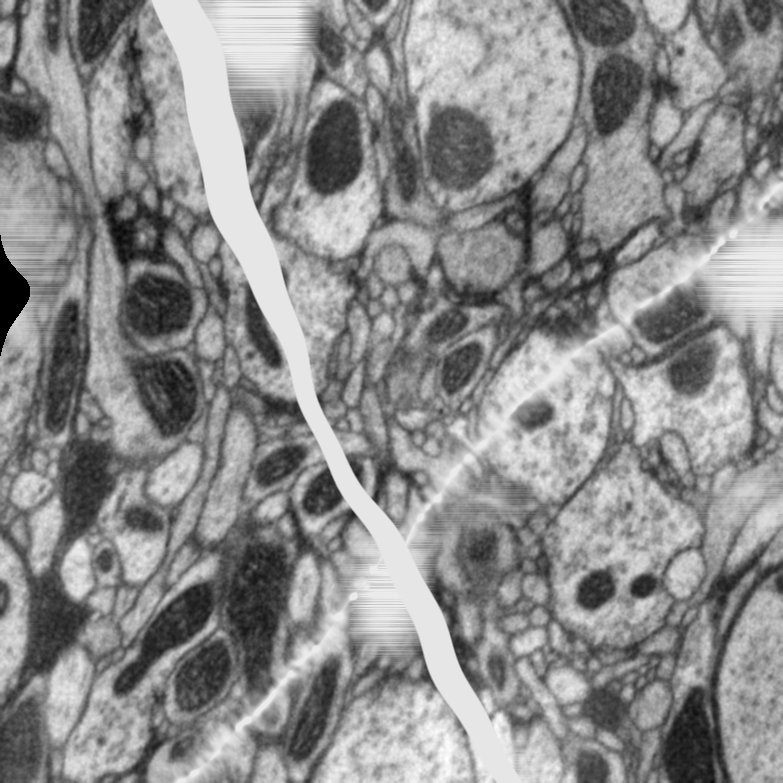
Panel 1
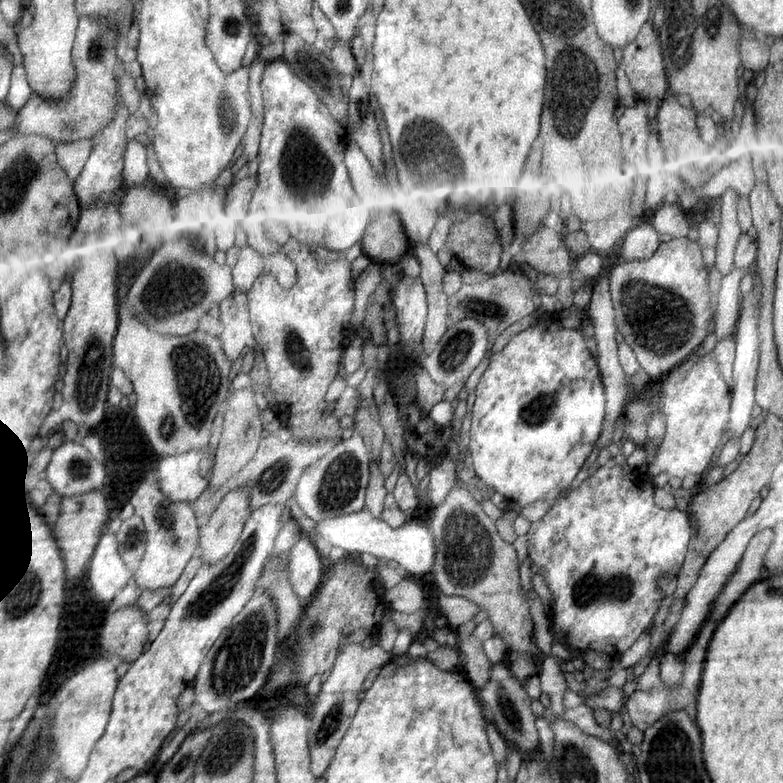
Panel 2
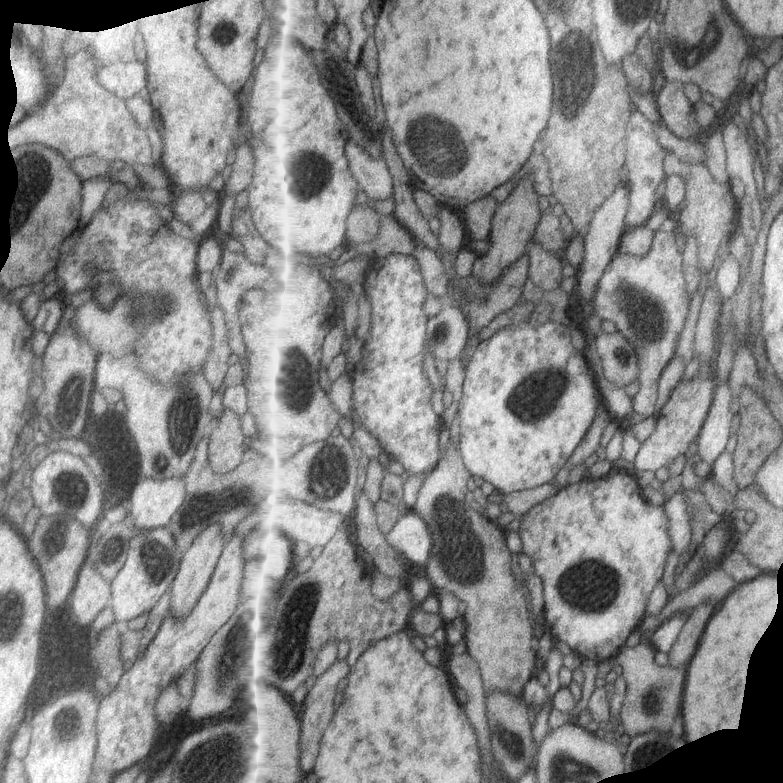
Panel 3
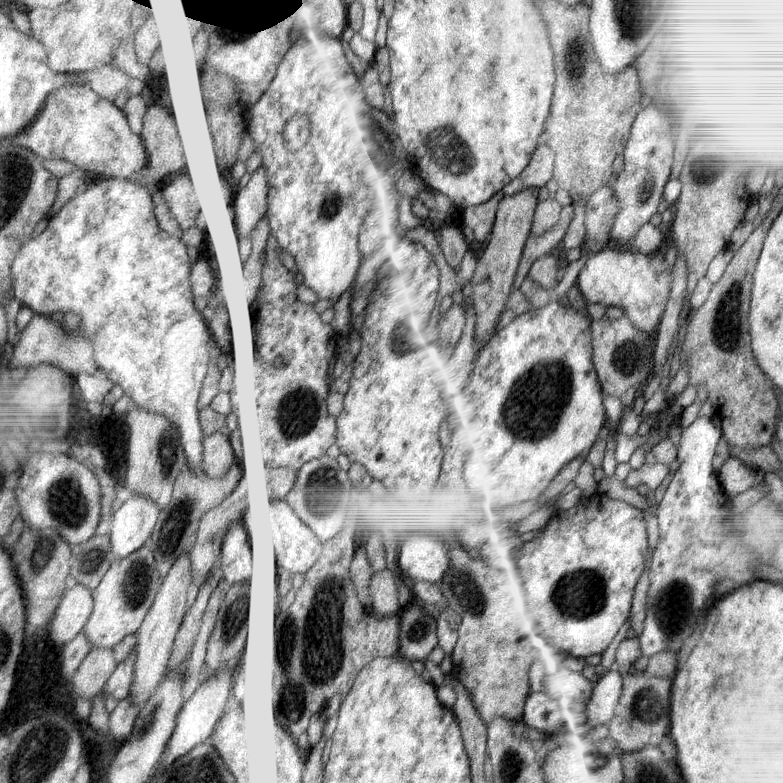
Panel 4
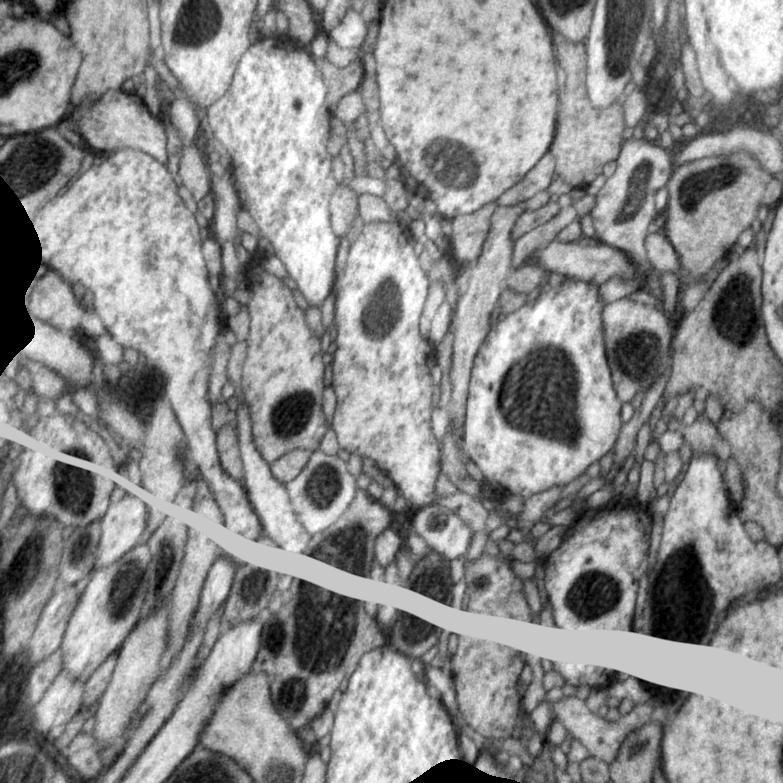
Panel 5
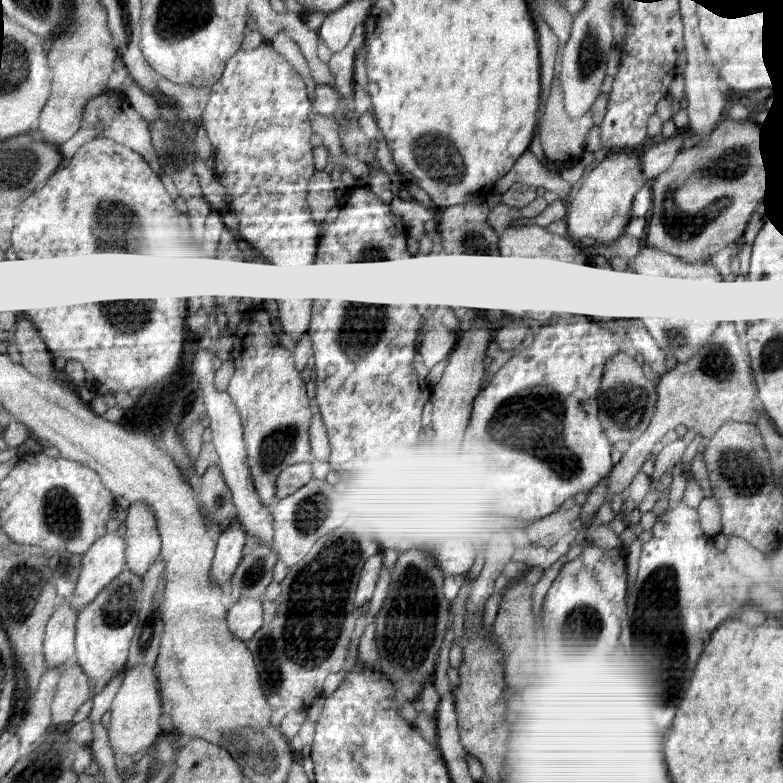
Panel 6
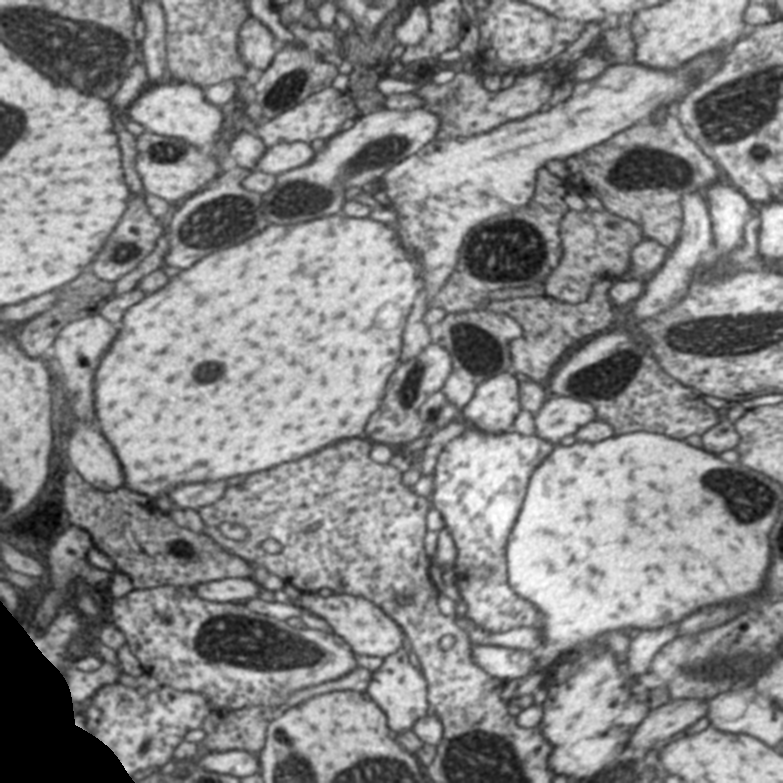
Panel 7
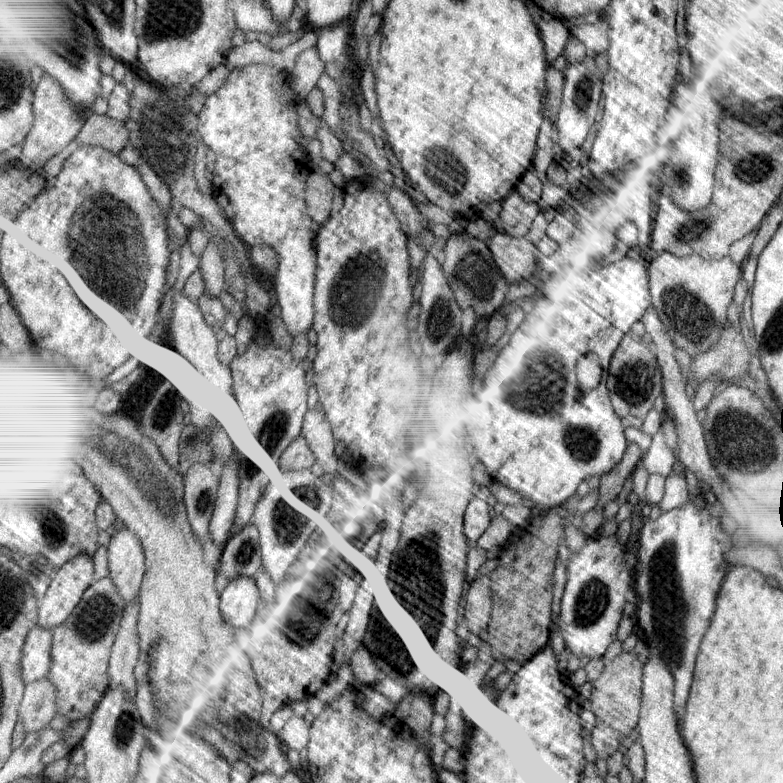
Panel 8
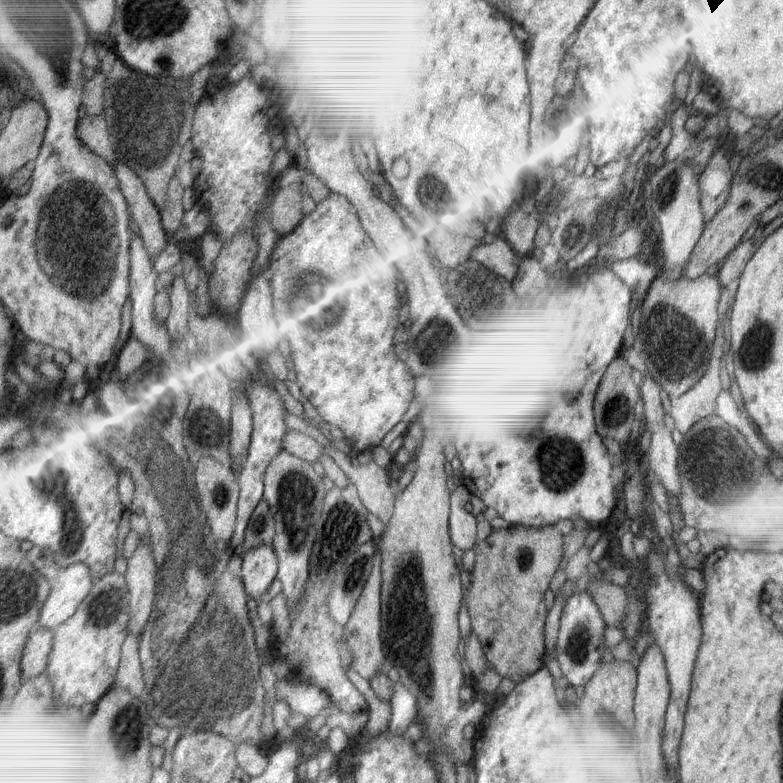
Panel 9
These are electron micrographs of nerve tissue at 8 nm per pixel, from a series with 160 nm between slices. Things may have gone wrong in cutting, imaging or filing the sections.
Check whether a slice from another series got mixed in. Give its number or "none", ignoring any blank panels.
7

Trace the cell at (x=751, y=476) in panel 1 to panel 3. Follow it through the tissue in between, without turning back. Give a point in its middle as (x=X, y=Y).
(x=758, y=435)

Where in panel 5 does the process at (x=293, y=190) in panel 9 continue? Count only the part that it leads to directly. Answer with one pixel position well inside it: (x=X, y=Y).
(x=346, y=207)

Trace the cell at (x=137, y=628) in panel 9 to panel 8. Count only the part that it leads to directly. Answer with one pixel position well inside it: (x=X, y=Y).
(x=126, y=558)

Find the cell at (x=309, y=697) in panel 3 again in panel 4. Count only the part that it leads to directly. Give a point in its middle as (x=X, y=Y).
(x=314, y=775)

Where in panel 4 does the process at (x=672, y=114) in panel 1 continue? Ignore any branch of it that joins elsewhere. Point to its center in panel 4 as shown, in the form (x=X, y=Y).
(x=639, y=186)

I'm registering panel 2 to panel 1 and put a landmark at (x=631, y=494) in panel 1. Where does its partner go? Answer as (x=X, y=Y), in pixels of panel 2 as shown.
(x=618, y=498)

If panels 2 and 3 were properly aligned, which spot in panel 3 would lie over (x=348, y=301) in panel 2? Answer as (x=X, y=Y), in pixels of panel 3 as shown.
(x=340, y=294)

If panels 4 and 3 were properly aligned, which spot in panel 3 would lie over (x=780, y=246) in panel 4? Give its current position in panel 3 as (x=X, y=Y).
(x=777, y=255)

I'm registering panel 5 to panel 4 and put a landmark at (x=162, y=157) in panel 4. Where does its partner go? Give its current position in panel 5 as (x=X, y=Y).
(x=176, y=142)

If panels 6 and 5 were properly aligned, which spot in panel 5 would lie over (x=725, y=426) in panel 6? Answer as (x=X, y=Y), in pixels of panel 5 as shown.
(x=738, y=387)

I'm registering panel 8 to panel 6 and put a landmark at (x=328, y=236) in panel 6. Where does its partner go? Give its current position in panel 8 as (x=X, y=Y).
(x=339, y=240)

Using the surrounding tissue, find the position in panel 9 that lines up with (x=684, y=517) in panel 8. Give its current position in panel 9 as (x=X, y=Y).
(x=675, y=547)

